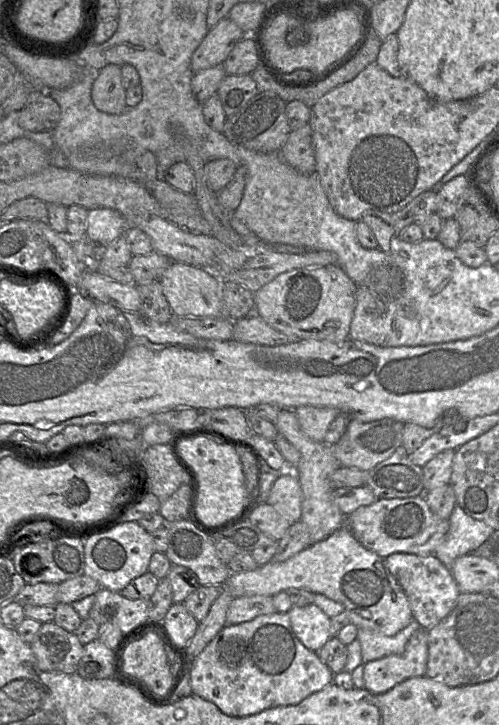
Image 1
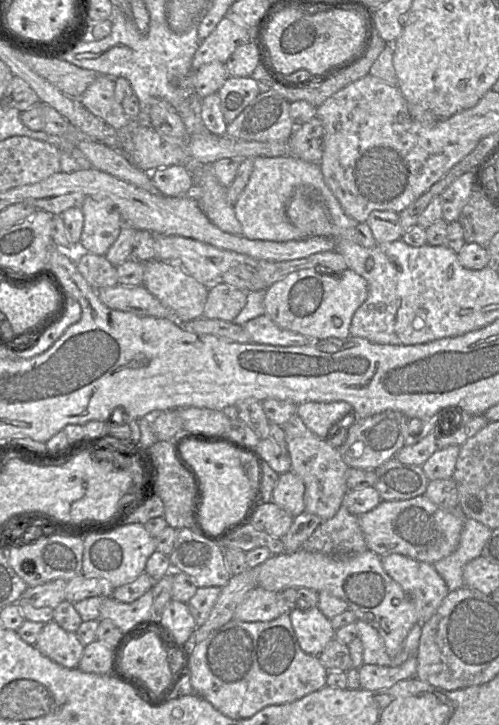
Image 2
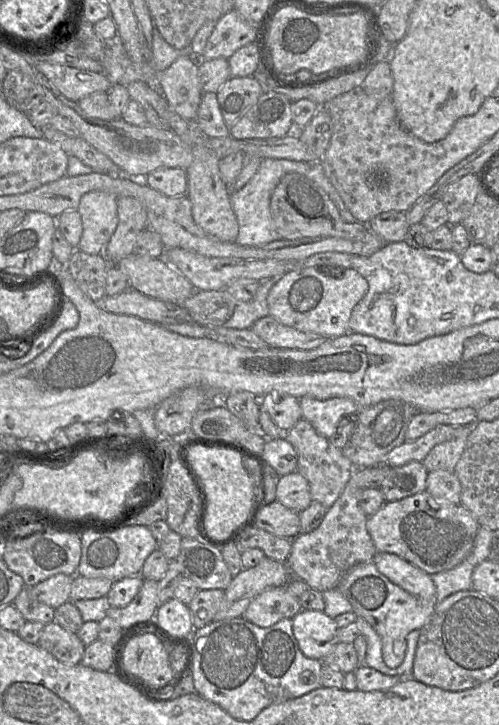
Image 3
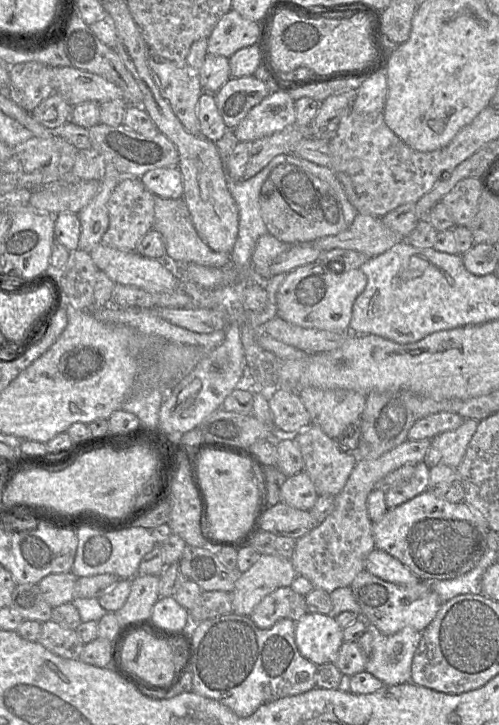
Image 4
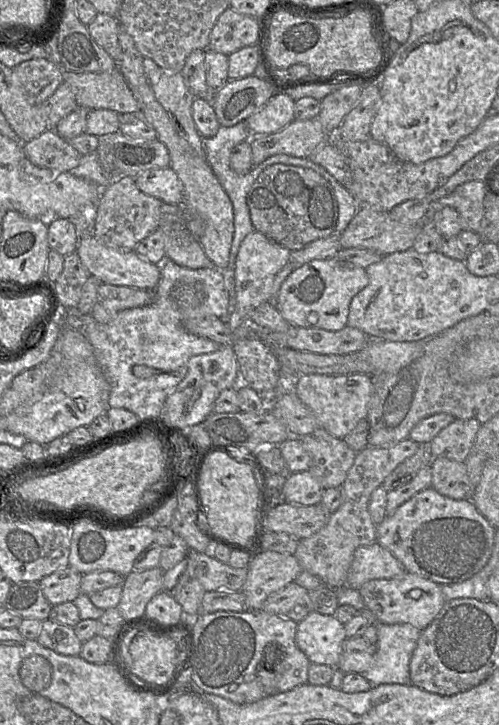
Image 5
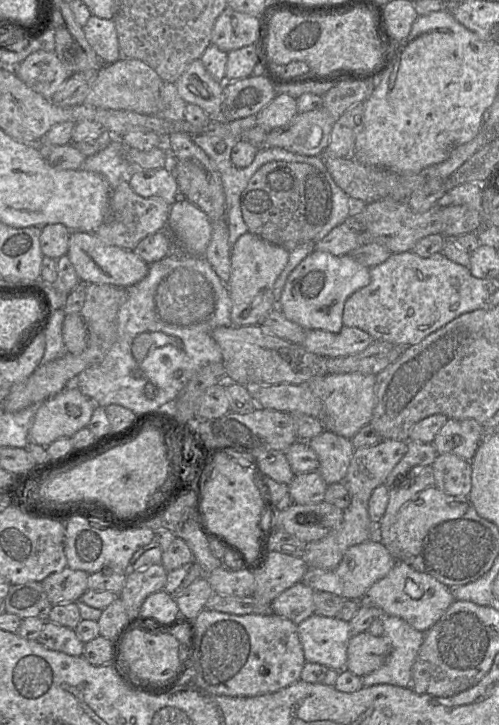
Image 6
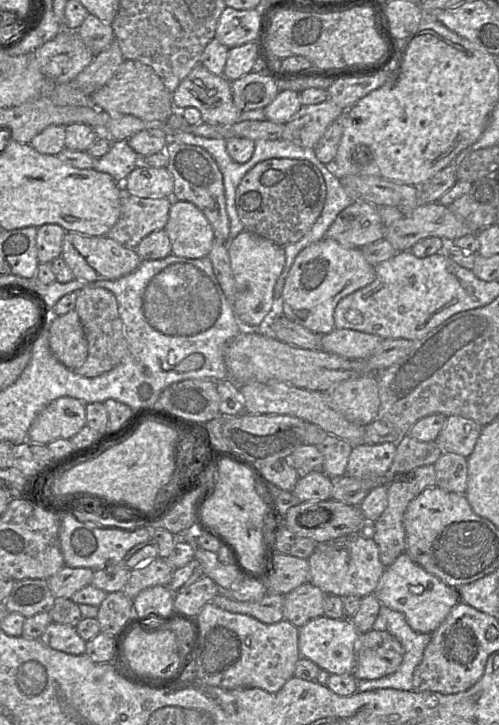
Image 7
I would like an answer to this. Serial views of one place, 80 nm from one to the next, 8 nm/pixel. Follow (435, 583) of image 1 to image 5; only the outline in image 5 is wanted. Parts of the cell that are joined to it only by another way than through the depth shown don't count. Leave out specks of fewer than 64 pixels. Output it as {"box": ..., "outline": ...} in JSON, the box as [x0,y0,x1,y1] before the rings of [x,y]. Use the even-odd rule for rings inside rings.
{"box":[345,542,405,590],"outline":[[[378,542],[356,549],[345,587],[359,590],[368,581],[395,579],[405,573],[401,563]]]}

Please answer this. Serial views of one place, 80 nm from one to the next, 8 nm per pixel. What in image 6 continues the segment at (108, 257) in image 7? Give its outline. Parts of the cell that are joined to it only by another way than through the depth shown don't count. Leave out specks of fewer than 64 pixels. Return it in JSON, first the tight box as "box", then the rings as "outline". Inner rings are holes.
{"box":[66,232,149,288],"outline":[[[71,232],[66,254],[81,282],[129,288],[146,277],[149,264],[133,250],[109,245],[95,233]]]}

